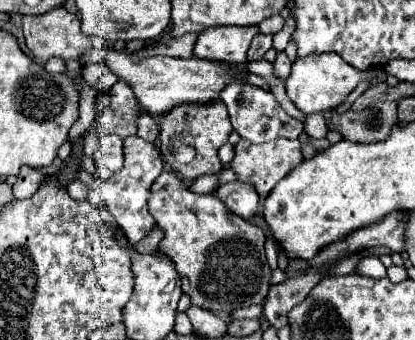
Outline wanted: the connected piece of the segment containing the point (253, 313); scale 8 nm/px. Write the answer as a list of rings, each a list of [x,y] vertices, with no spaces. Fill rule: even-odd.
[[[249,305],[249,307],[241,307],[233,313],[233,317],[237,319],[257,319],[261,315],[261,305]]]

